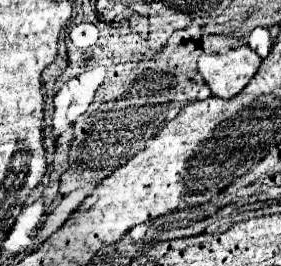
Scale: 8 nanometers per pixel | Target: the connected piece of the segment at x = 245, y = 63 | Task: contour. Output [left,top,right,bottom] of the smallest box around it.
[199,46,261,98]

